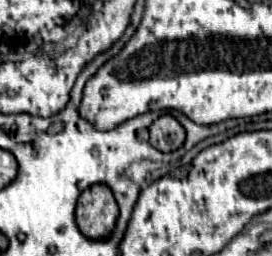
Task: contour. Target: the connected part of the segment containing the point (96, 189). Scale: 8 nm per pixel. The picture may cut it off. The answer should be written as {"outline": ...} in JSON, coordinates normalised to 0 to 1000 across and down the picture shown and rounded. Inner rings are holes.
{"outline":[[[335,723],[283,785],[283,879],[335,934],[386,934],[423,887],[438,816],[393,723]]]}

